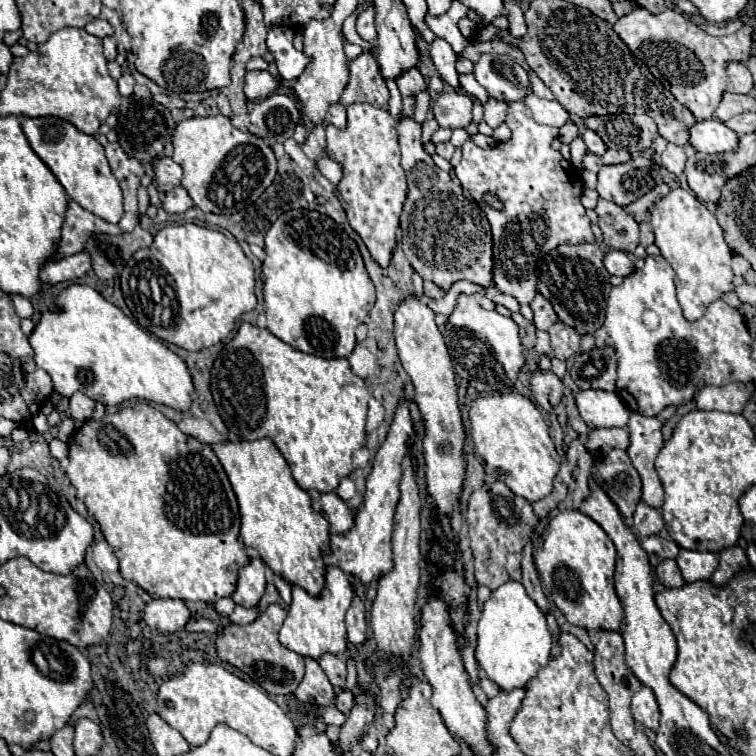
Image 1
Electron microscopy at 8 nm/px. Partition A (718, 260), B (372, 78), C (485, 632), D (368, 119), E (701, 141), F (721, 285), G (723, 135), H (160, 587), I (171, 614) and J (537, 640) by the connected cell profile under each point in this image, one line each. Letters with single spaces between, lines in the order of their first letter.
A F
B
C J
D
E G
H
I

